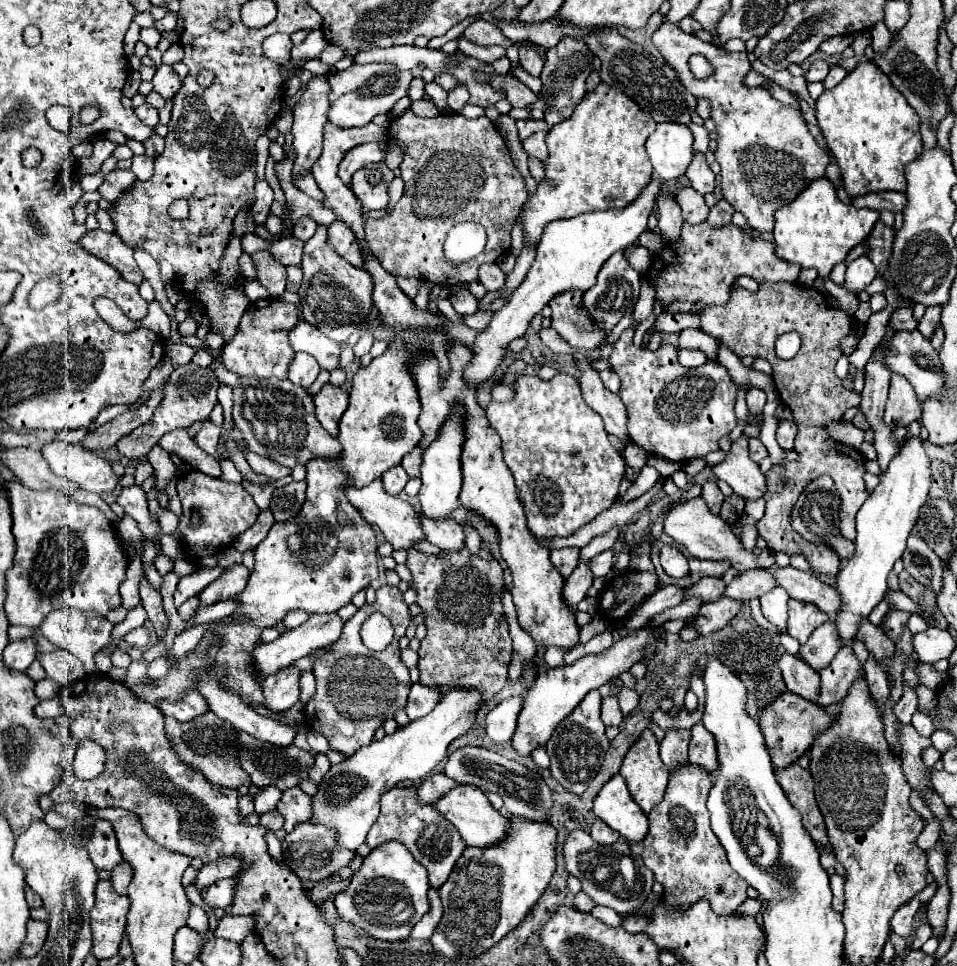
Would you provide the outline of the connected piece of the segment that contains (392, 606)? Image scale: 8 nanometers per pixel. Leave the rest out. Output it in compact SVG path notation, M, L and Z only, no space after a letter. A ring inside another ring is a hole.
M384 584L376 590L374 604L362 606L342 630L342 636L336 644L332 644L330 652L316 650L314 660L314 676L316 676L316 694L304 706L306 722L314 732L320 732L328 738L330 748L352 756L358 748L368 746L374 738L374 730L382 726L384 720L394 718L398 708L406 706L408 690L412 686L408 668L400 660L399 639L406 634L410 624L410 610L402 600L402 592L396 586ZM382 612L394 626L392 646L386 646L382 652L368 650L360 640L362 622L374 614Z

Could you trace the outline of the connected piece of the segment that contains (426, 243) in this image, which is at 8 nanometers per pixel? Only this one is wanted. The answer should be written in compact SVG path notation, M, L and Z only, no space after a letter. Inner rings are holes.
M412 110L402 114L400 118L392 120L390 138L396 138L406 146L406 156L400 164L400 172L404 178L404 196L392 208L392 212L382 220L366 218L366 244L376 254L380 264L392 276L416 278L422 282L432 282L440 286L458 286L464 282L474 282L478 278L478 268L486 262L496 262L504 252L510 248L510 230L518 218L522 204L528 198L524 176L518 172L510 158L510 148L506 146L504 138L500 136L494 122L486 116L468 120L458 112L444 112L436 118L420 118ZM458 222L478 222L488 232L486 250L472 260L466 260L458 266L450 266L444 256L444 240L448 230Z

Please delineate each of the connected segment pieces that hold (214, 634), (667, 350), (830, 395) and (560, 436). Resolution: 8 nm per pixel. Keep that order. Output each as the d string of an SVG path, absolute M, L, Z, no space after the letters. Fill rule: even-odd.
M398 332L394 340L388 344L386 352L370 362L370 366L360 368L354 378L352 378L352 390L350 390L350 404L348 410L344 412L340 420L340 434L338 440L344 448L340 458L336 462L324 460L324 458L314 458L306 464L306 502L300 510L300 514L290 520L290 522L274 522L270 528L266 540L262 540L254 554L254 570L250 572L246 588L236 596L238 608L232 614L232 622L214 622L212 628L208 628L196 646L198 652L208 652L210 642L218 640L220 648L214 656L214 672L218 678L228 678L228 690L238 694L242 702L248 708L254 706L264 706L264 696L262 696L262 682L256 678L256 672L252 670L252 646L256 646L262 640L262 630L264 628L274 628L278 622L284 620L284 616L290 610L304 610L308 614L316 612L336 612L338 608L350 604L352 596L366 588L372 580L378 578L378 552L376 552L376 534L372 526L360 516L360 512L344 498L342 486L346 482L352 482L354 486L364 486L370 484L372 480L380 478L386 470L392 466L398 466L404 454L408 454L422 438L422 430L418 426L418 416L420 416L420 396L416 390L416 382L412 378L412 362L416 360L418 354L434 354L436 360L440 362L440 376L446 378L450 372L448 364L448 342L444 332L428 332L428 334L418 334L418 332Z
M632 322L632 326L622 332L618 342L614 344L614 352L610 354L612 370L620 376L620 382L622 382L618 396L628 410L630 440L634 444L638 444L640 448L644 448L648 454L662 456L662 458L668 458L674 462L688 462L692 458L702 458L708 452L718 450L718 440L722 436L728 436L738 424L738 420L734 416L736 386L730 380L726 368L720 366L718 362L706 362L704 366L698 366L696 370L688 370L688 368L680 366L678 356L674 354L674 350L678 350L678 348L672 344L666 344L666 342L660 342L658 350L654 350L654 352L636 348L632 344L636 326L638 326L638 322Z
M762 282L758 292L748 292L740 286L732 286L730 290L730 298L724 306L706 306L702 310L702 316L700 316L700 328L704 332L708 332L710 336L714 336L718 342L724 342L728 348L732 348L740 358L744 356L754 356L754 358L766 358L770 364L772 364L772 378L774 378L774 384L778 388L778 394L782 398L784 404L792 406L792 410L796 412L796 404L798 404L798 436L796 436L796 452L798 452L798 460L796 462L786 462L782 466L774 466L768 474L766 474L766 482L768 482L768 490L764 494L764 500L766 500L766 514L764 518L758 522L758 532L760 536L768 542L768 548L772 552L784 552L784 554L804 554L804 558L810 562L810 568L812 572L816 574L826 574L826 576L836 576L838 574L838 568L840 568L840 558L838 554L830 548L830 546L824 546L824 544L812 544L804 538L800 538L800 534L796 534L792 530L792 524L790 524L790 510L792 510L792 504L796 504L800 492L804 490L804 486L808 484L808 480L816 480L820 478L822 474L830 476L836 484L836 490L840 494L840 516L842 516L842 536L844 538L856 538L856 524L854 524L854 518L856 518L856 512L860 510L860 506L866 502L866 498L870 496L862 476L866 472L864 468L864 456L860 452L856 452L856 448L850 448L846 444L840 444L836 440L832 440L828 434L826 434L826 428L820 426L820 424L828 424L828 422L840 422L842 414L852 408L852 406L858 406L860 404L860 394L854 392L854 390L848 390L844 388L844 384L840 382L840 378L836 378L834 374L834 366L840 358L840 348L838 348L838 342L840 338L848 336L850 328L852 328L852 318L842 312L842 310L832 310L828 308L828 302L826 298L816 290L816 288L808 288L808 286L800 286L800 284L790 284L790 282ZM796 330L802 338L802 348L800 352L790 358L790 360L782 360L776 356L774 352L774 340L780 336L780 334L786 334L786 332L792 332Z
M556 374L552 380L542 380L540 376L520 376L516 380L516 396L514 400L510 402L490 402L490 406L486 408L486 418L488 418L488 424L498 432L500 440L502 440L502 454L504 454L504 462L506 466L510 468L514 480L516 480L516 492L518 492L518 498L520 498L520 504L524 506L524 514L526 514L526 524L530 528L530 532L536 536L536 538L554 538L554 536L572 536L578 528L582 528L584 524L588 524L590 520L594 520L600 512L608 510L614 502L616 502L616 496L618 496L618 486L624 478L624 458L622 454L610 444L608 440L608 434L604 430L604 424L602 424L602 418L584 402L582 394L580 394L580 386L578 386L578 380L574 376L568 376L568 374Z

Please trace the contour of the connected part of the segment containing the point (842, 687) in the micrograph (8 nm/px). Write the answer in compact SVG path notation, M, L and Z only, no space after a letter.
M852 646L840 648L840 652L834 656L832 664L828 668L820 670L822 686L820 686L818 704L820 706L838 704L844 698L844 694L848 692L848 688L852 686L852 682L858 678L860 670L862 670L862 664L854 656Z

